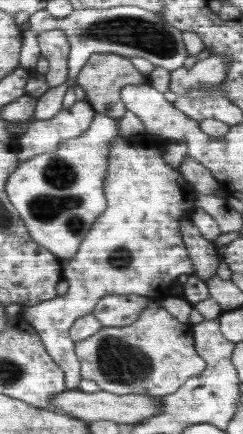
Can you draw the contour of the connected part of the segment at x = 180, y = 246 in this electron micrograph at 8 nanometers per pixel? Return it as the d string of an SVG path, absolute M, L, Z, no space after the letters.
M127 139L111 141L109 166L103 179L107 209L93 222L89 233L83 238L75 256L62 262L62 277L68 281L65 295L43 301L23 309L23 316L39 333L47 352L65 370L66 389L75 389L82 383L81 362L78 360L77 343L70 337L70 328L78 317L93 313L103 296L130 294L145 296L150 301L160 302L173 296L175 277L195 273L194 261L189 247L182 237L181 221L197 208L197 191L186 181L182 170L170 167L162 157L162 145L147 147L127 143Z

